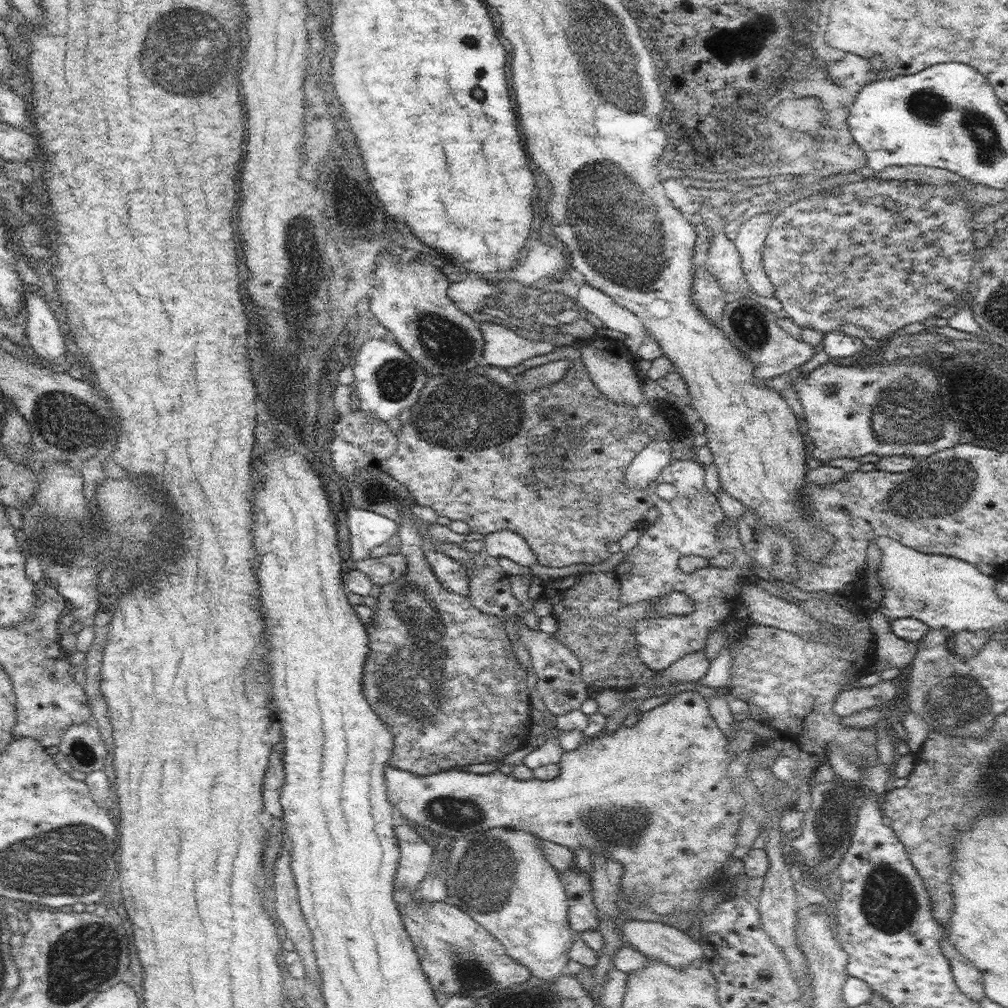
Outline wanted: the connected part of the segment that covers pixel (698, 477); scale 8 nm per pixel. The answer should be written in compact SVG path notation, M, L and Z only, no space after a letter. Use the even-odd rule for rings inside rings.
M696 459L672 460L656 481L645 488L647 496L658 508L659 516L653 523L642 527L643 534L639 537L638 544L614 569L620 581L619 603L622 606L674 591L687 594L693 601L695 607L690 614L644 618L644 621L632 626L638 656L648 668L655 671L664 670L678 659L683 660L686 655L704 649L712 629L734 622L731 612L736 612L737 606L742 604L737 590L744 581L754 576L750 566L758 566L744 549L737 522L728 520L717 496L713 496L706 487L705 468ZM662 483L670 483L676 488L676 496L672 500L664 500L656 493L658 484ZM720 523L730 529L728 536L718 536L716 533L716 527ZM724 552L732 557L729 568L708 565L692 573L684 573L678 567L678 561L682 557L696 555L709 560Z

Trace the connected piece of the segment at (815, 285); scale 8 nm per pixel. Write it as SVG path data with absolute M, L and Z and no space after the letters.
M862 180L842 186L840 196L820 192L794 202L775 215L765 238L763 265L775 286L774 297L801 328L813 328L824 334L840 331L859 339L868 336L879 342L894 337L894 332L907 324L938 317L939 312L954 305L954 300L975 279L978 250L973 241L975 229L969 222L982 206L962 199L966 194L962 194L963 189L958 185L920 184L910 180Z

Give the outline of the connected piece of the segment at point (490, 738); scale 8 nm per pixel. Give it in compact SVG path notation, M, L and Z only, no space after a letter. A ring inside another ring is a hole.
M404 515L398 528L399 553L406 558L405 573L396 581L392 581L381 586L380 595L378 595L378 604L373 608L374 616L372 622L367 626L366 634L368 634L370 652L368 653L364 670L362 690L364 691L366 700L378 714L380 720L390 729L394 737L394 746L392 754L387 764L398 770L406 770L422 777L442 773L451 770L453 766L466 766L467 764L480 764L481 762L490 763L495 758L505 758L508 754L522 748L527 744L530 727L533 724L530 718L530 697L529 689L526 687L527 669L518 663L516 654L512 649L510 639L508 639L504 619L494 614L488 614L478 610L469 598L450 592L444 588L436 575L432 572L430 564L426 559L426 549L428 542L420 535L418 527L414 525L410 515Z

